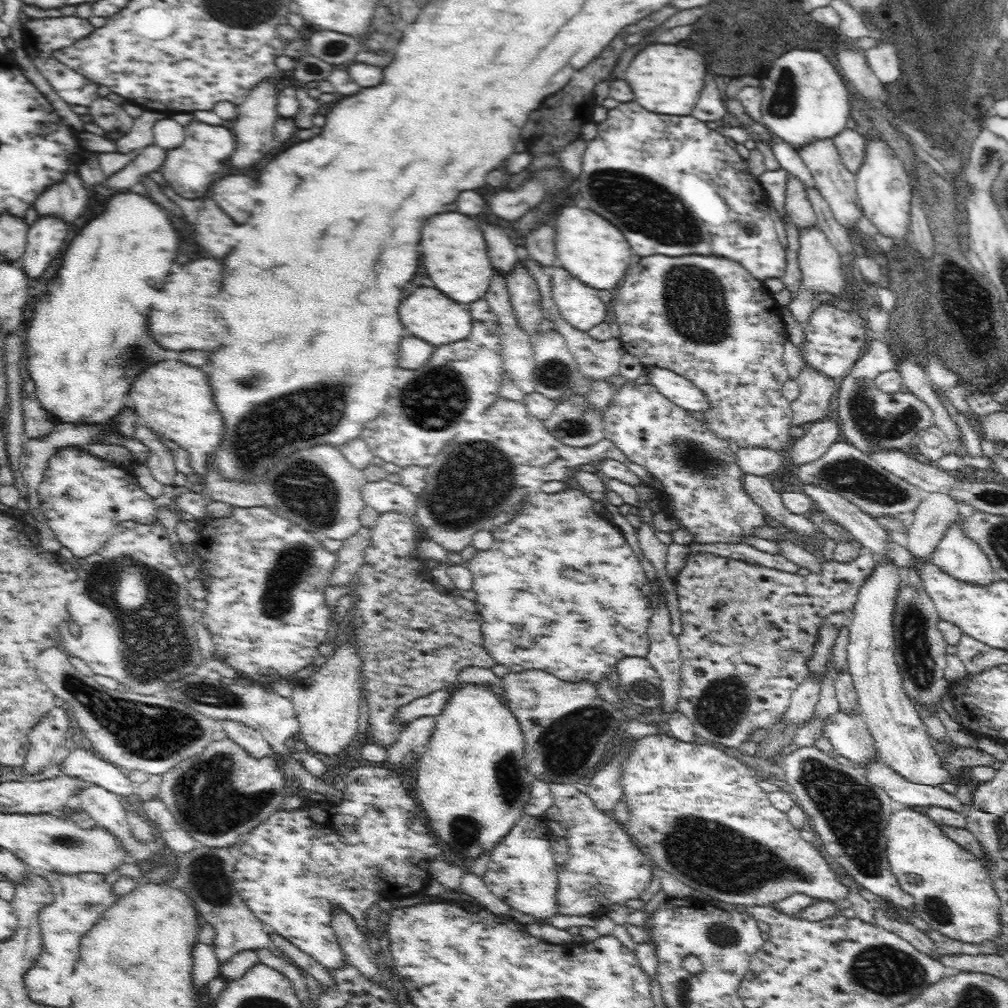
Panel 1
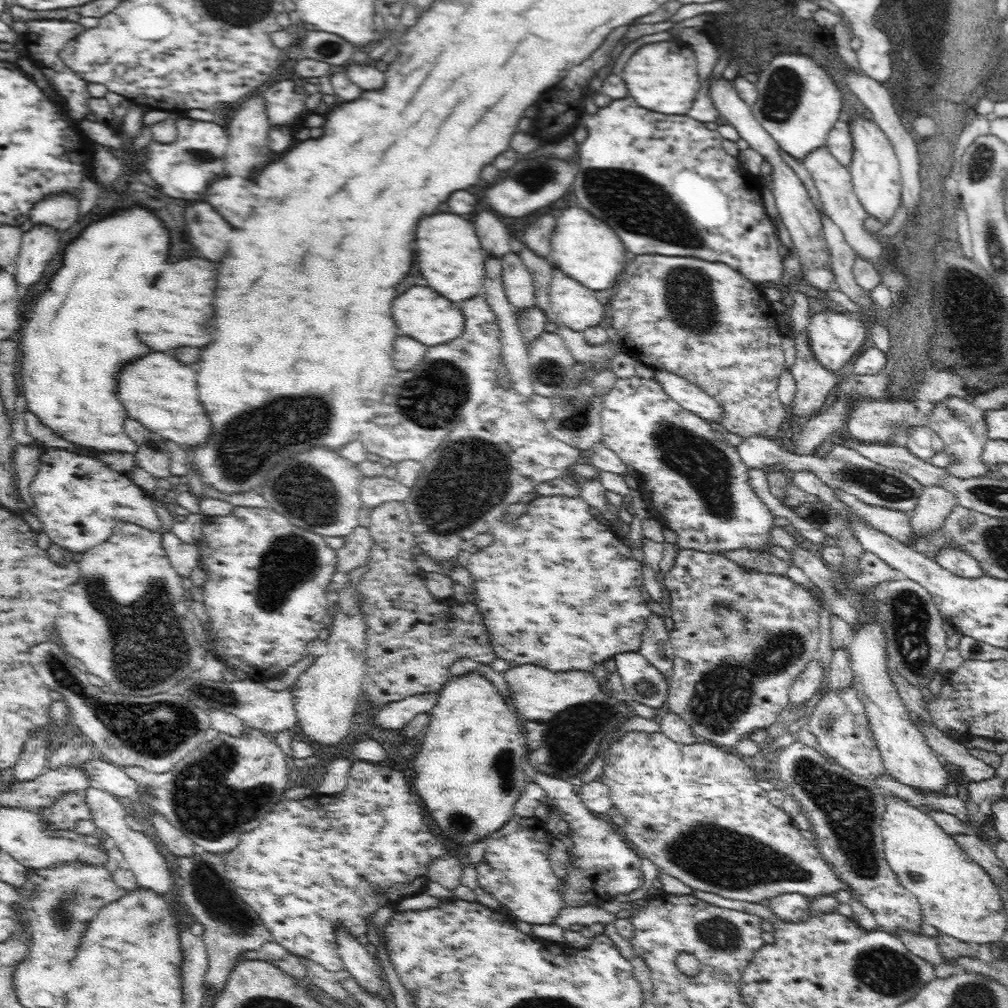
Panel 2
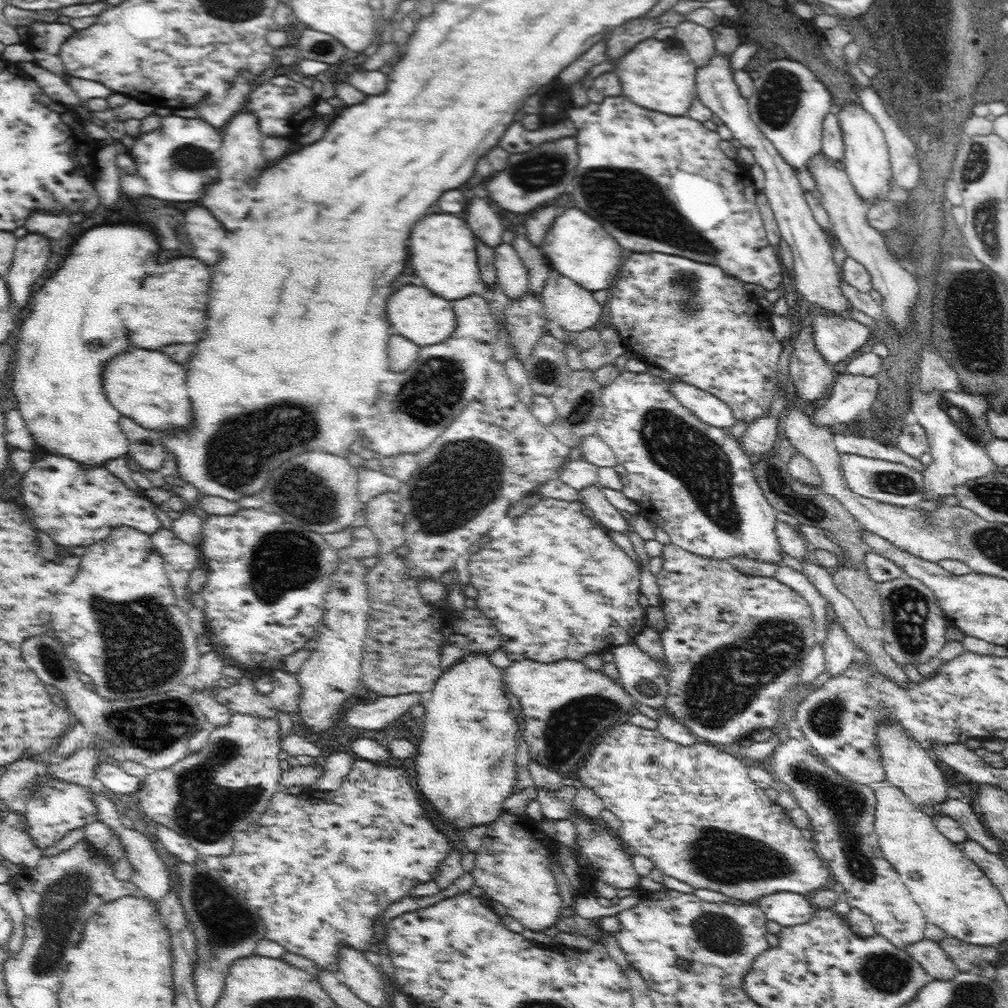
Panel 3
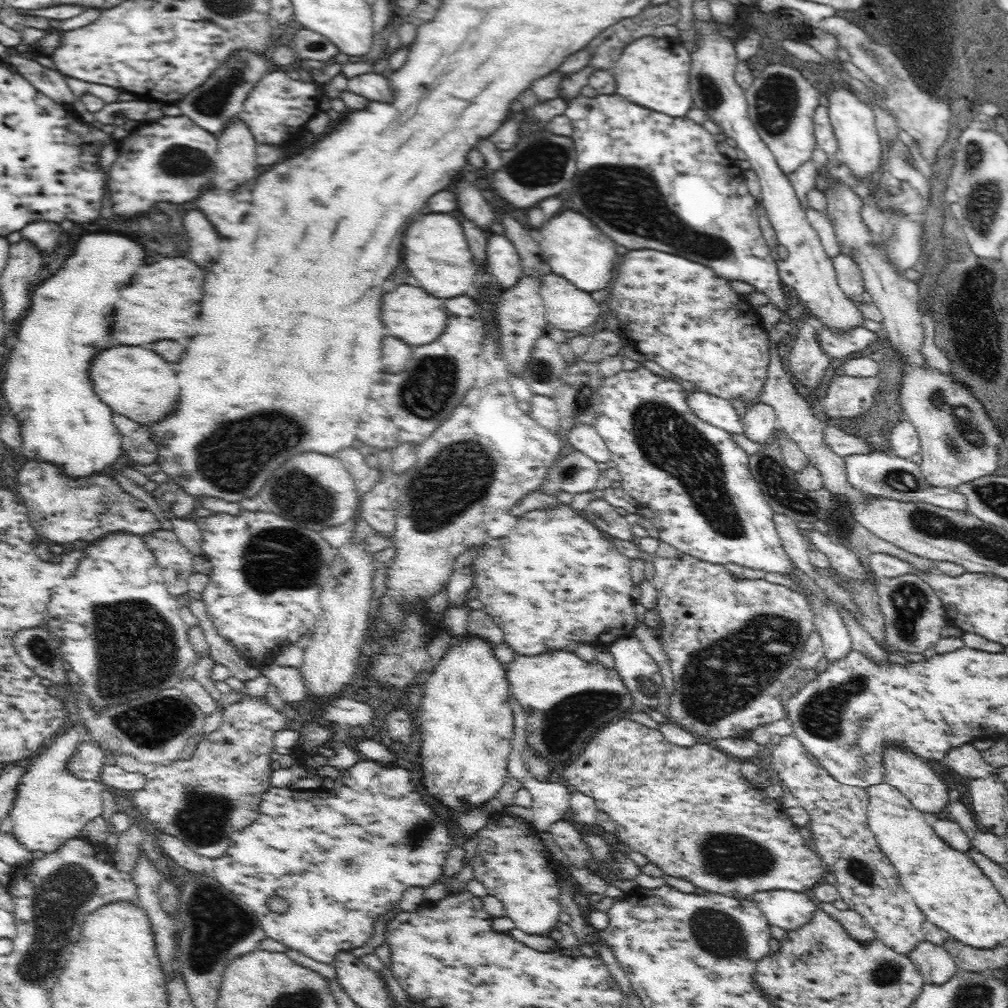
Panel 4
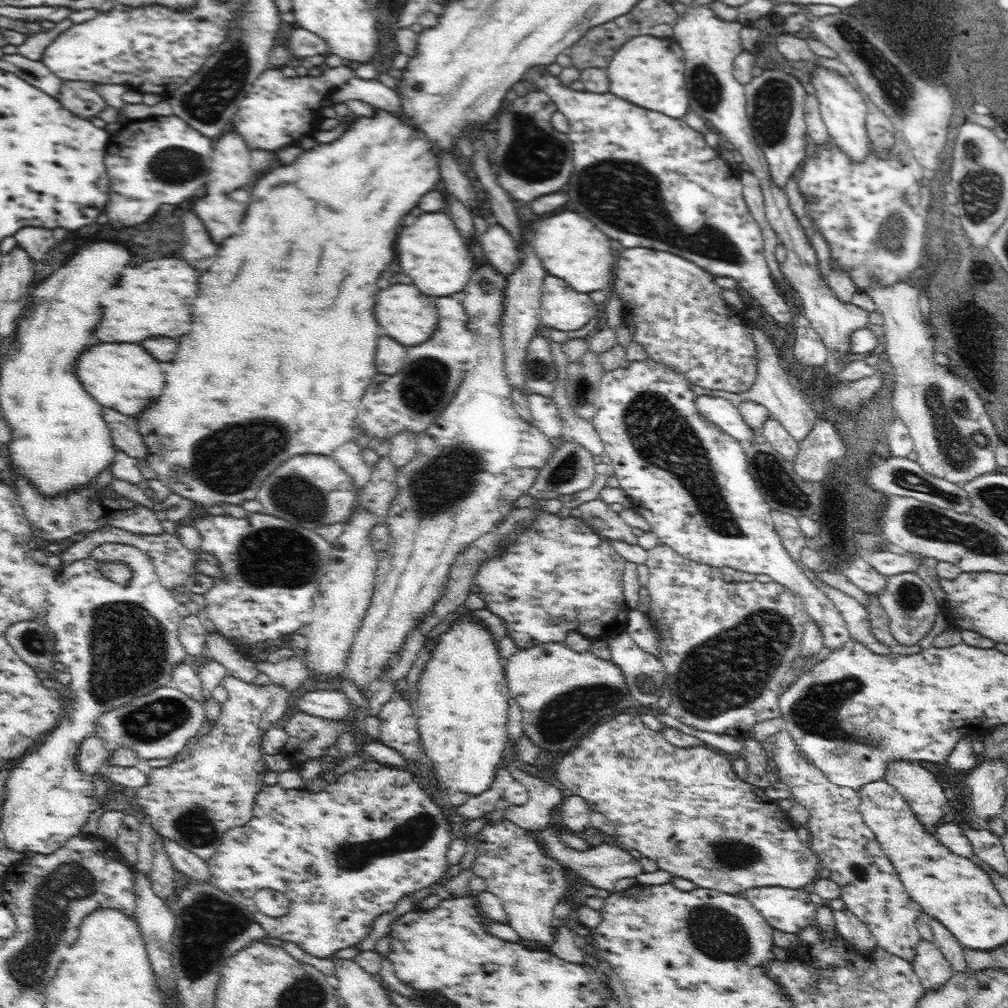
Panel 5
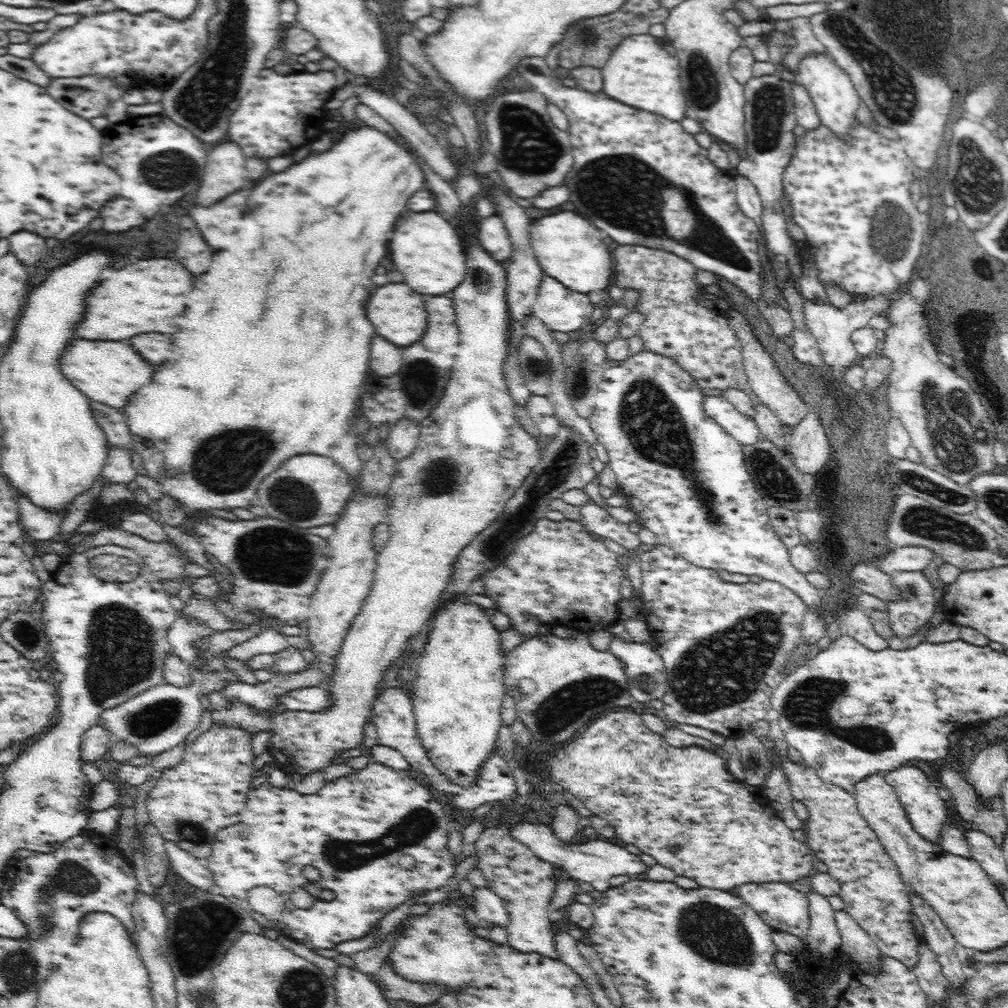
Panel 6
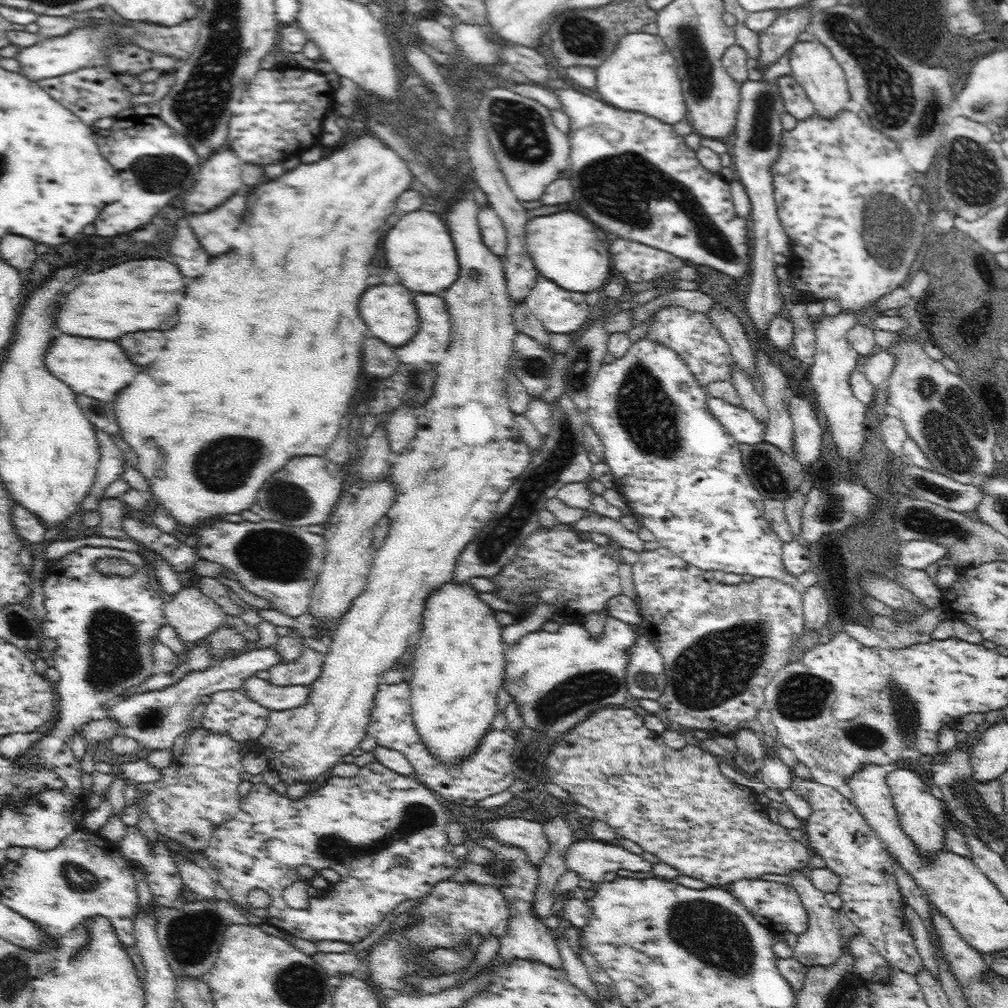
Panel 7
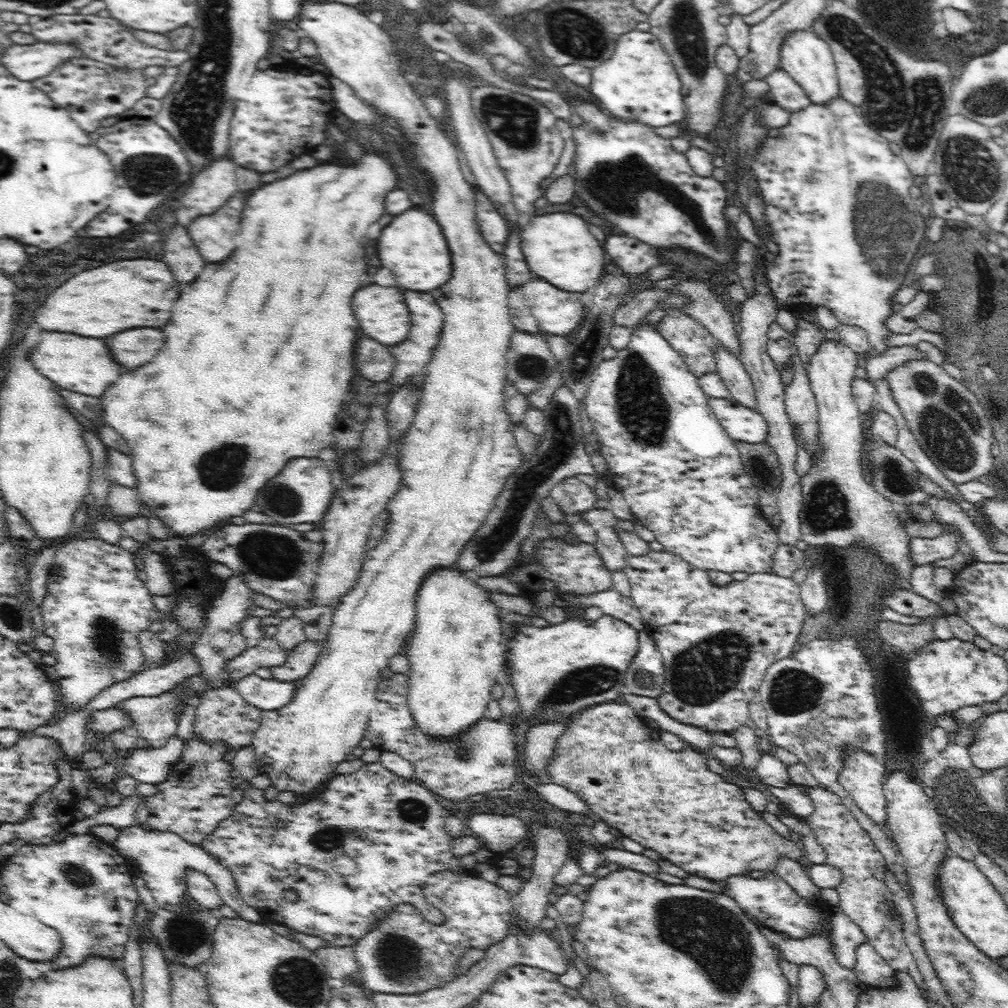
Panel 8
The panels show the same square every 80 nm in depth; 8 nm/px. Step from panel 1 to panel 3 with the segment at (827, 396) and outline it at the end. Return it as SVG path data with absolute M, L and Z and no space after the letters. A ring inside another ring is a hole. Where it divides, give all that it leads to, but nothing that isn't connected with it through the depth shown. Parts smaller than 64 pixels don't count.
M812 326L802 327L796 335L790 357L791 381L800 401L814 404L824 397L836 378L833 367L822 359L814 345Z

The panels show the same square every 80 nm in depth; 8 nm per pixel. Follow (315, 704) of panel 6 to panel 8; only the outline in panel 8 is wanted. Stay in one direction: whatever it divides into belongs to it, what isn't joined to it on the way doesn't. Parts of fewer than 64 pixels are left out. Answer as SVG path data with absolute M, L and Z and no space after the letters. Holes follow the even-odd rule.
M254 674L241 678L234 688L246 702L264 711L279 709L292 700L296 686L291 682L280 682L278 679L264 679Z

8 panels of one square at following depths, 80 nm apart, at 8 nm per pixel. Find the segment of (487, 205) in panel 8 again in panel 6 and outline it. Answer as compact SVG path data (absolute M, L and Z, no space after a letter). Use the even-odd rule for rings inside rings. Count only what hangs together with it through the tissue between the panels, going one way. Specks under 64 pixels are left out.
M494 216L494 218L484 218L479 221L480 244L483 245L485 252L504 265L512 258L514 247L503 220Z

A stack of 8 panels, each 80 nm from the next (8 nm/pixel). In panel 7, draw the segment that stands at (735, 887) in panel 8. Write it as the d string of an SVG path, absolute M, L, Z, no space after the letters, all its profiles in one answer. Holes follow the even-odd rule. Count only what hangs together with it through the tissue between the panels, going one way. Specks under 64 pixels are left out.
M758 878L737 880L724 888L739 898L742 904L756 917L756 920L766 925L772 932L792 932L800 936L808 928L807 910L793 885Z

